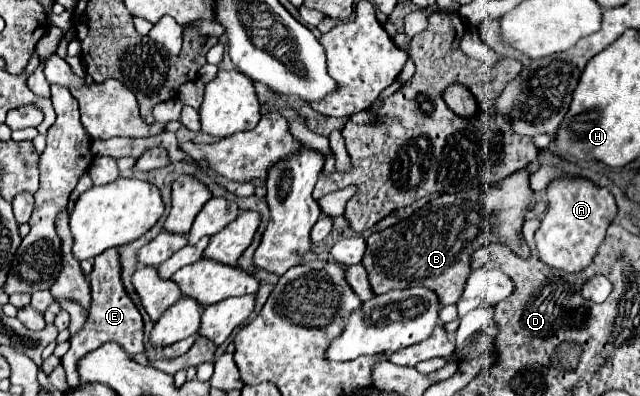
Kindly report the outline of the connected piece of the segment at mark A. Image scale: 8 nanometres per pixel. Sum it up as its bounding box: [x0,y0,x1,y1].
[534,177,616,273]

